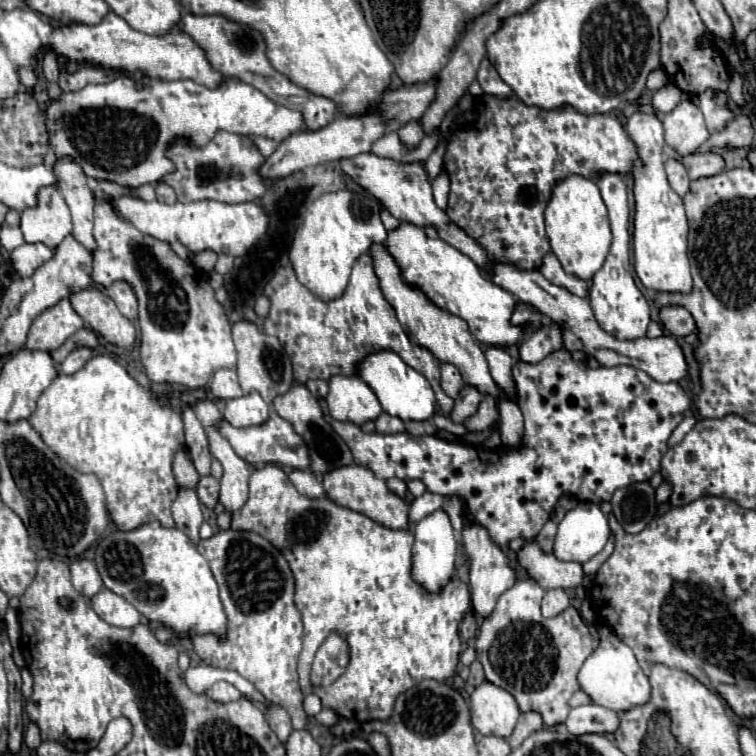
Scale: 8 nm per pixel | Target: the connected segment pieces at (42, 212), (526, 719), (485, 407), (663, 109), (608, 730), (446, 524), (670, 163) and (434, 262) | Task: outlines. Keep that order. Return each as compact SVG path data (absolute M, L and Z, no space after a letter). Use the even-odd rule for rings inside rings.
M42 186L36 206L22 212L20 228L26 242L42 242L50 248L56 248L72 232L68 206L56 186Z
M526 712L526 714L520 714L518 718L518 724L512 732L512 736L508 738L510 746L512 748L518 748L530 734L534 734L536 730L540 730L544 724L542 724L542 716L538 712Z
M486 396L476 414L472 414L470 418L466 418L464 426L472 432L480 432L480 430L486 430L490 428L494 422L498 422L498 406L496 406L496 398L494 396Z
M668 84L668 86L664 86L664 88L660 88L660 90L654 92L652 106L654 106L656 112L666 114L666 112L674 110L674 106L680 102L680 96L682 96L682 92L676 86Z
M588 704L572 708L566 718L566 728L574 736L582 734L614 734L618 730L618 714L610 708Z
M436 510L434 514L426 516L414 526L414 554L412 554L412 578L418 582L424 590L438 592L450 578L454 576L454 562L456 562L456 552L458 552L458 542L456 534L450 526L450 520L444 510Z
M668 158L666 160L666 176L668 176L668 182L670 182L670 186L676 194L684 196L688 192L690 178L688 178L686 168L682 166L682 162L678 158Z
M404 222L400 224L400 228L388 234L386 246L402 268L404 278L410 284L416 284L436 306L466 320L470 332L476 336L478 342L506 348L518 344L520 338L526 336L526 326L516 326L510 322L518 304L514 294L496 286L488 276L484 276L484 272L480 272L480 268L468 256L440 240L435 228L428 226L424 230Z

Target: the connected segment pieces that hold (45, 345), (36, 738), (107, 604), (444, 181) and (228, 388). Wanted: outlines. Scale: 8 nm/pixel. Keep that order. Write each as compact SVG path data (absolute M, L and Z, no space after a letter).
M64 298L52 308L44 310L30 326L26 348L30 350L56 350L74 332L84 326L84 320L74 312L70 302Z
M30 722L28 724L28 730L26 730L26 736L24 736L24 744L30 748L30 750L36 750L40 746L40 734L38 734L38 728Z
M102 588L98 594L94 594L92 606L94 612L112 626L134 628L136 624L140 624L140 612L134 606L130 606L130 602L126 602L122 596L114 594L112 590Z
M442 168L442 172L434 178L434 182L432 182L432 192L434 192L434 202L436 202L436 206L438 208L442 208L442 210L446 210L446 206L448 206L448 182L450 178L448 178L448 172L446 172L446 168Z
M222 368L222 370L214 372L210 390L220 400L232 400L232 398L240 398L242 396L242 388L238 384L236 372L230 370L230 368Z

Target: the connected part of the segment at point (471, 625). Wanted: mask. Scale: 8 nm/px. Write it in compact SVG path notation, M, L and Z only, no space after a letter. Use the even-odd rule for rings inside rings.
M468 612L468 614L464 616L462 624L460 624L460 634L462 634L462 638L466 638L466 640L472 640L472 638L476 636L476 630L478 630L476 616L474 616L474 612Z

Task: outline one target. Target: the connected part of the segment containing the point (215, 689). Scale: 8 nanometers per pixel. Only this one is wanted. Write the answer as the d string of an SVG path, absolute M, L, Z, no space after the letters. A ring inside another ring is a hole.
M216 682L208 692L206 692L208 698L216 700L216 702L232 702L232 700L238 700L242 698L242 694L228 682Z

